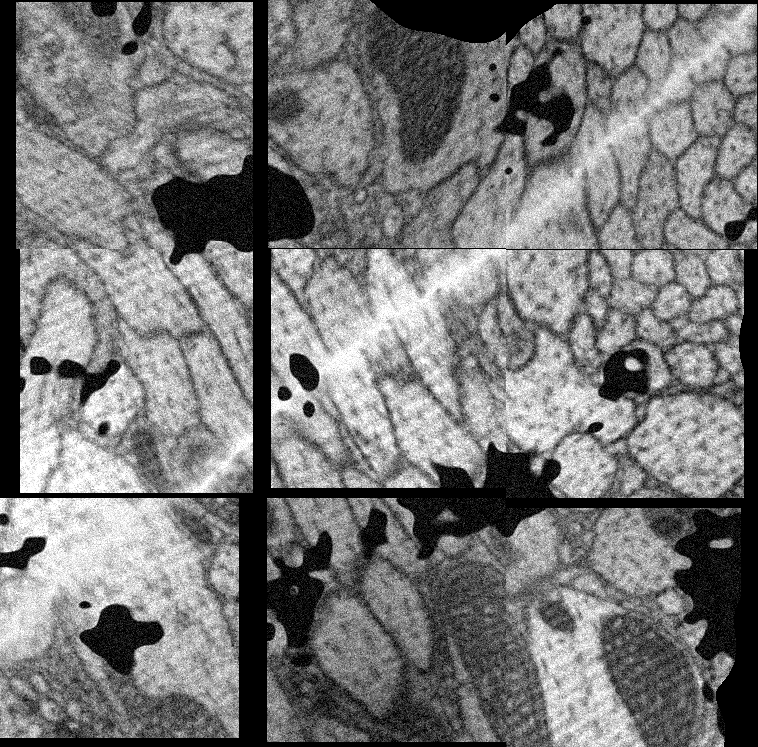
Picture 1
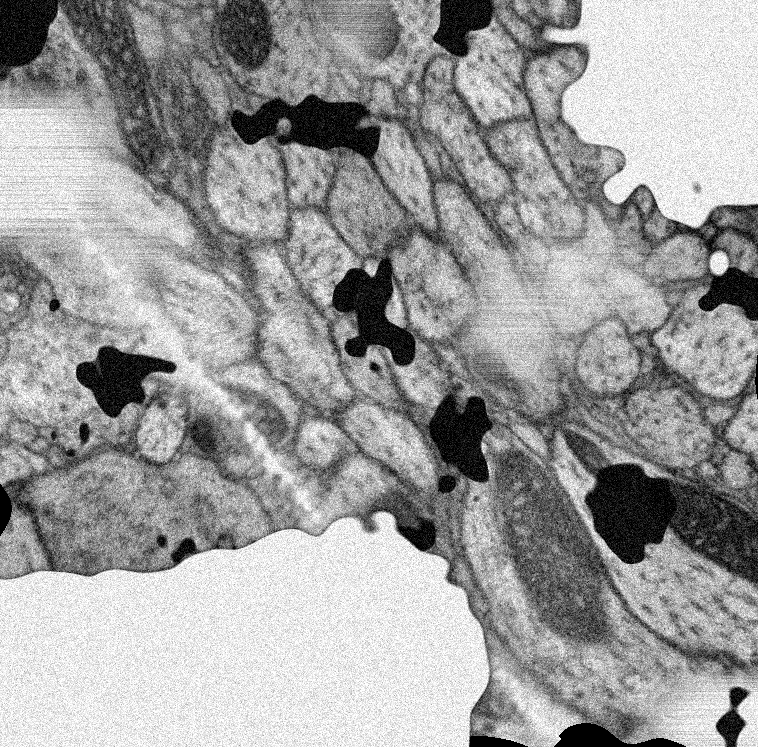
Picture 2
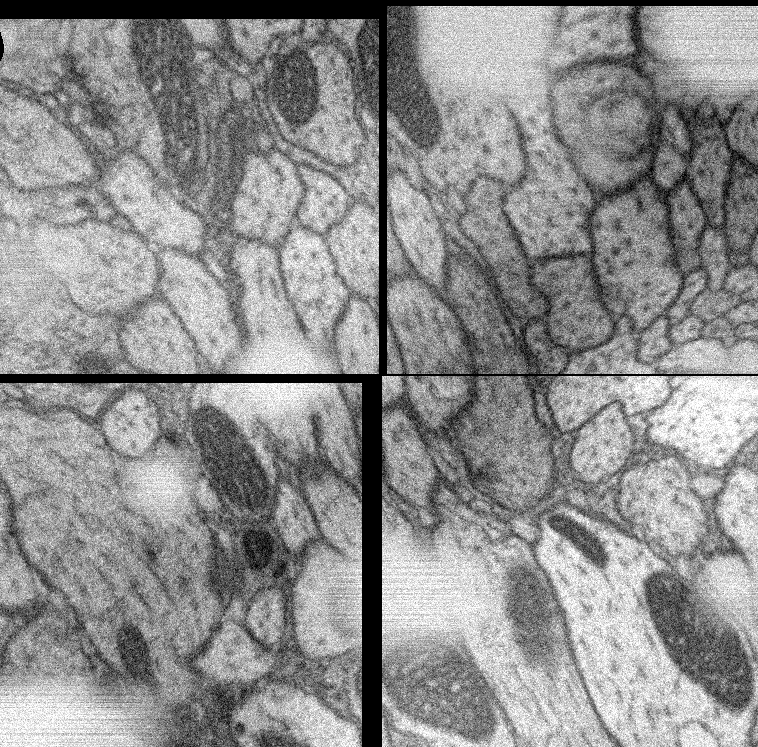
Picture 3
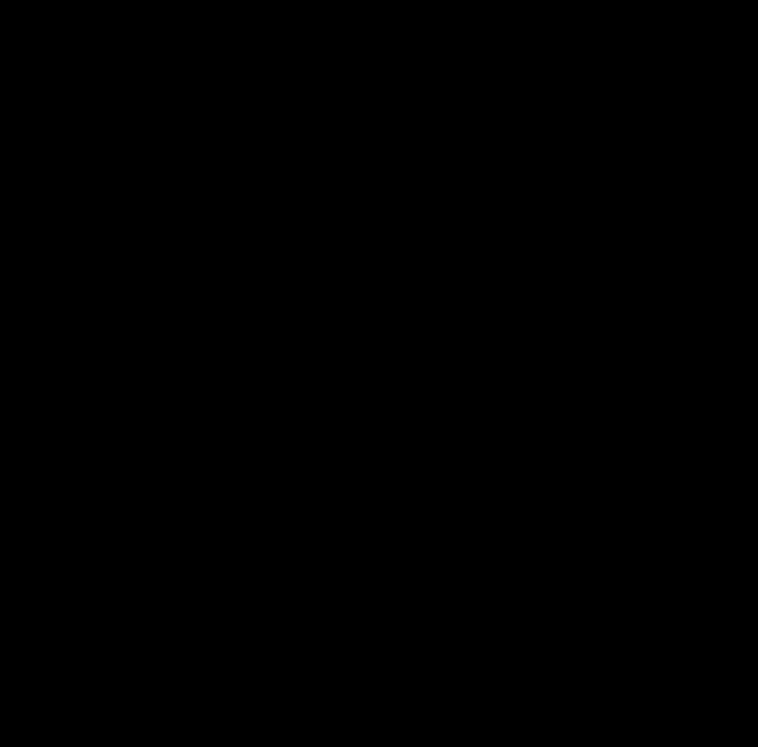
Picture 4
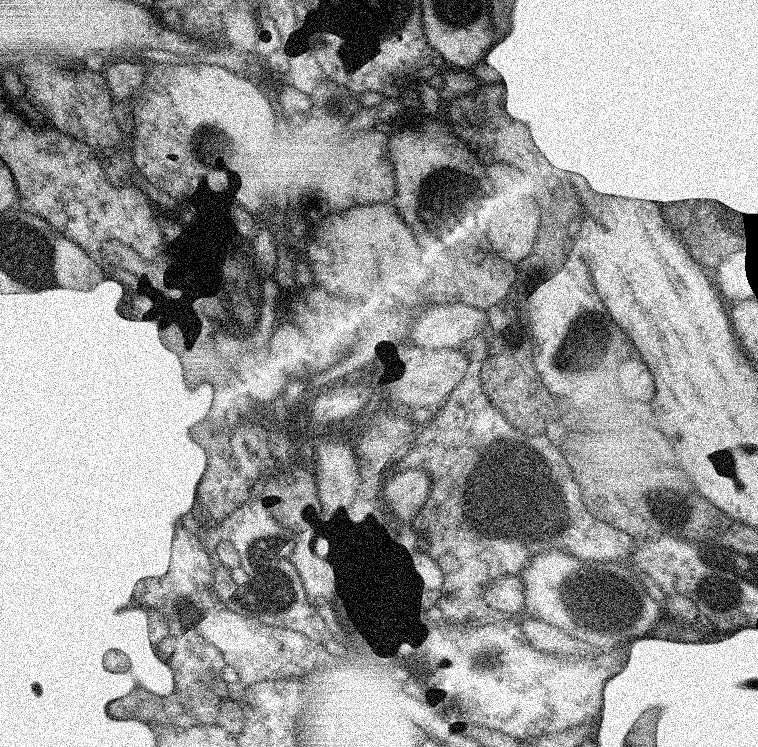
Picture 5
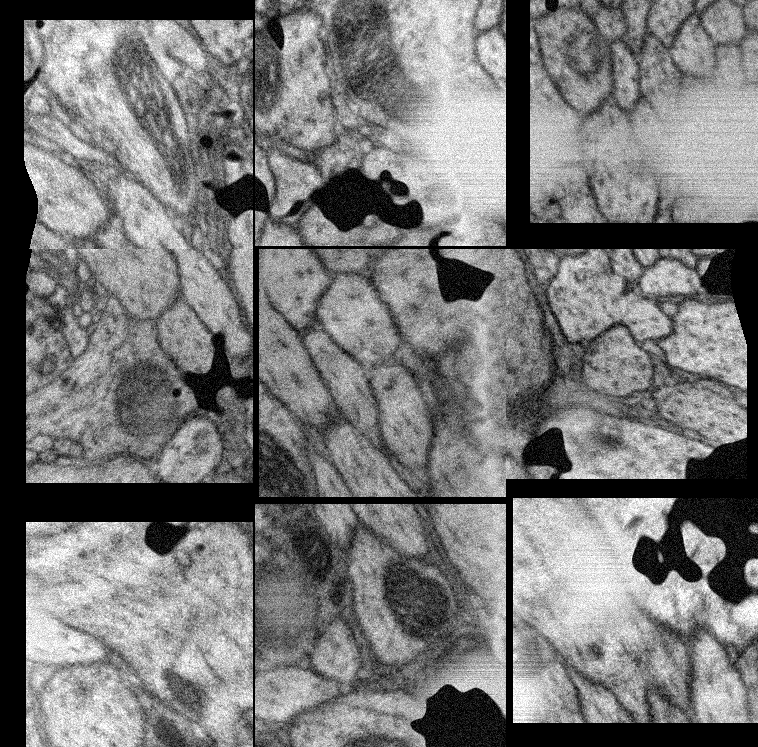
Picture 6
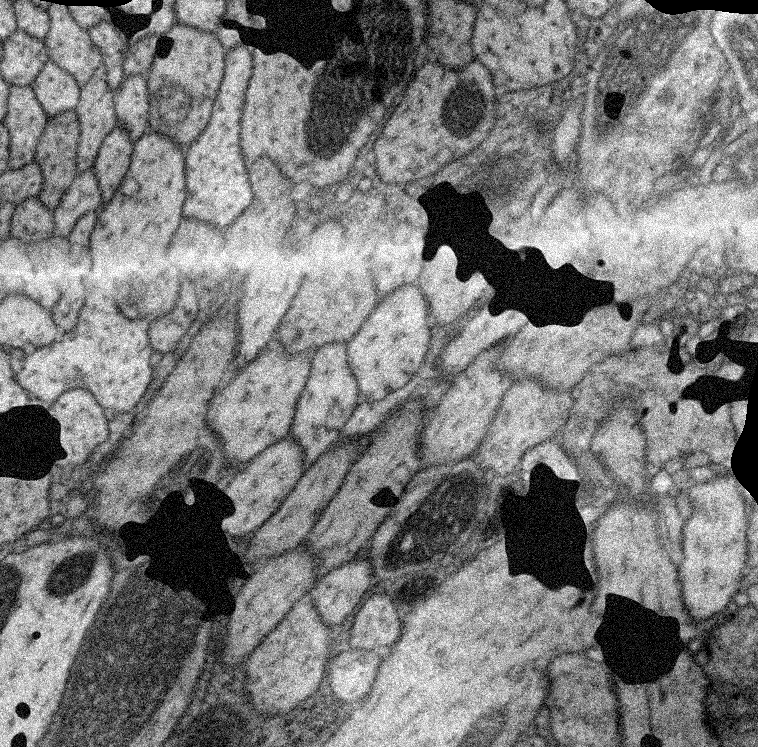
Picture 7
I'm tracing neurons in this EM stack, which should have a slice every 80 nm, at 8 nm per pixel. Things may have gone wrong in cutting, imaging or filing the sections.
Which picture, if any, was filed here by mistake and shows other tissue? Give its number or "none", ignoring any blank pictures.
5

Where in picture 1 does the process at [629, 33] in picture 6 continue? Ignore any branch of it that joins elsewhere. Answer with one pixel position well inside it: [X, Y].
[622, 93]

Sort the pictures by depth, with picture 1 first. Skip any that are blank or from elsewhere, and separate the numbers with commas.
1, 7, 2, 3, 6

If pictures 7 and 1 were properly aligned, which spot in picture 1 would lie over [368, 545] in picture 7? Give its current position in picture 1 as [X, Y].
[292, 516]

